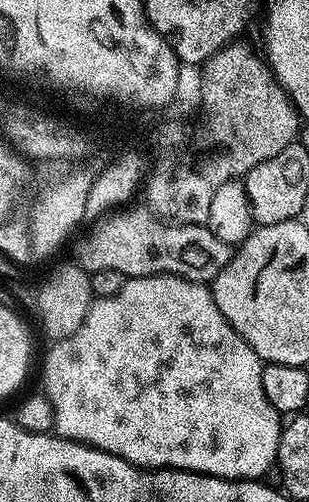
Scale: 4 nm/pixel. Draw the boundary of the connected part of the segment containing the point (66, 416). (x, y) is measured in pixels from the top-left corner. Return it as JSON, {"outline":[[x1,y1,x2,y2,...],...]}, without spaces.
{"outline":[[154,274,148,278,127,278,121,291,108,298,96,297,91,304,83,326,73,336,60,338,43,362,43,386,55,412,54,433,60,438,84,442,98,450,125,459,129,464,149,470,191,470,195,474,208,474,228,480,259,480,267,469,276,465,279,456,279,434,284,423,281,416,269,404,265,388,261,388,264,361,245,344,242,336,221,316,210,289,202,282,191,282,175,274]]}

